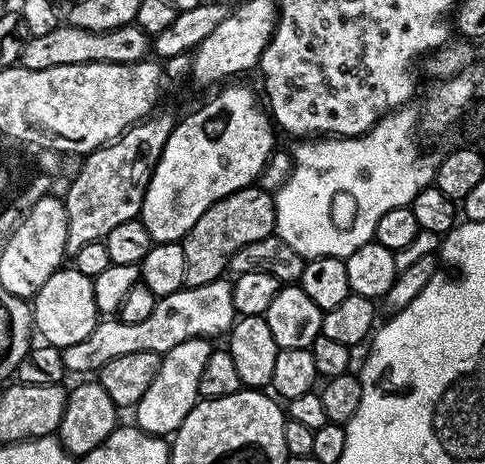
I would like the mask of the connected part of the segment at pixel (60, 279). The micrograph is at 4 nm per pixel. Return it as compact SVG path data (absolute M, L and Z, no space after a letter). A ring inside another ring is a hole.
M64 266L54 272L49 282L45 282L33 297L34 331L38 335L40 332L43 335L40 337L54 348L65 349L73 346L73 342L81 342L81 338L89 338L100 319L101 313L93 298L93 279L78 272L74 266Z

